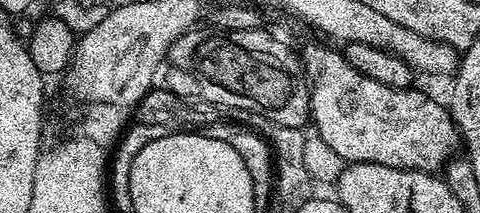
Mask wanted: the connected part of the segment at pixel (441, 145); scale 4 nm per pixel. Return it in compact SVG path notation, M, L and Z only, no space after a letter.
M309 44L305 49L300 49L299 55L305 78L311 85L309 111L312 127L317 127L316 135L327 142L341 160L355 164L382 164L433 174L444 169L462 151L461 134L448 107L433 102L416 87L383 86L383 82L375 82L375 78L359 74L359 70L355 70L355 66L347 62L344 51L337 49L336 52L335 49L328 48L333 46L325 44Z

